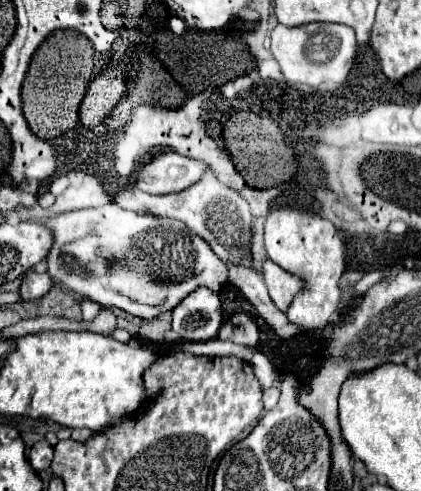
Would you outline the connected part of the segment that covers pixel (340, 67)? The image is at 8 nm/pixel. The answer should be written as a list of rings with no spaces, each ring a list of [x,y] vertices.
[[[312,22],[302,26],[282,26],[276,24],[272,30],[272,54],[280,64],[282,74],[296,84],[306,84],[318,90],[334,90],[346,78],[354,64],[356,40],[354,30],[344,24],[324,24]]]

